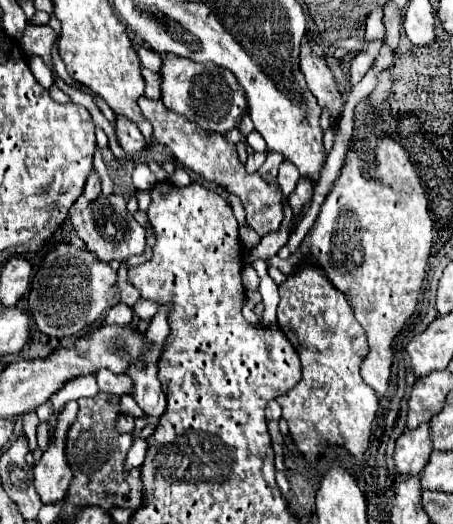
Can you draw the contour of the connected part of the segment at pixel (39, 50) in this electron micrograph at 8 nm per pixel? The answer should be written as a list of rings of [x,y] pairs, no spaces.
[[[27,22],[21,38],[19,38],[19,46],[21,50],[31,56],[31,54],[39,54],[45,64],[51,68],[51,44],[57,38],[57,34],[49,28],[49,26],[39,26],[35,22]]]

